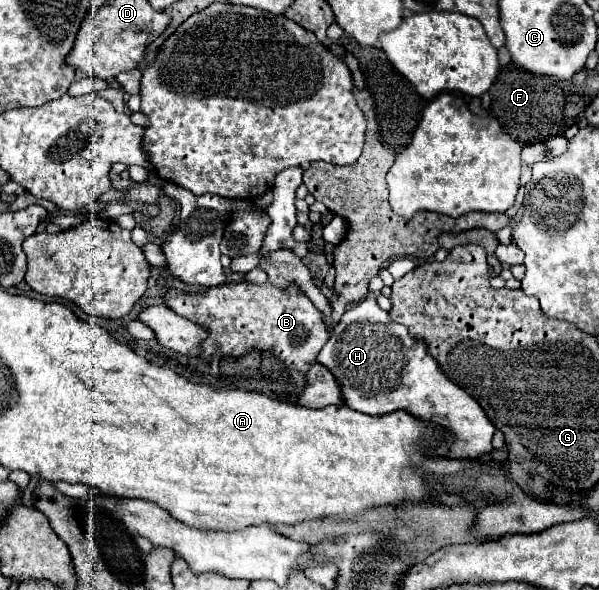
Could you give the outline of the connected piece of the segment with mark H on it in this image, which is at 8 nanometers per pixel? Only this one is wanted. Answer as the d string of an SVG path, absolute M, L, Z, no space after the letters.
M366 297L362 303L358 303L354 309L346 311L340 319L340 323L334 327L332 337L324 345L324 349L318 355L318 363L330 367L330 371L336 375L338 383L342 383L344 391L344 403L354 409L368 415L386 415L398 409L408 411L410 415L434 421L442 425L444 429L450 429L454 435L454 443L450 445L450 455L454 459L478 459L482 455L488 455L492 451L492 435L496 427L488 421L482 407L458 385L454 385L438 367L438 363L426 353L424 341L414 341L404 325L392 323L388 319L388 313L382 311L376 303L376 299Z

